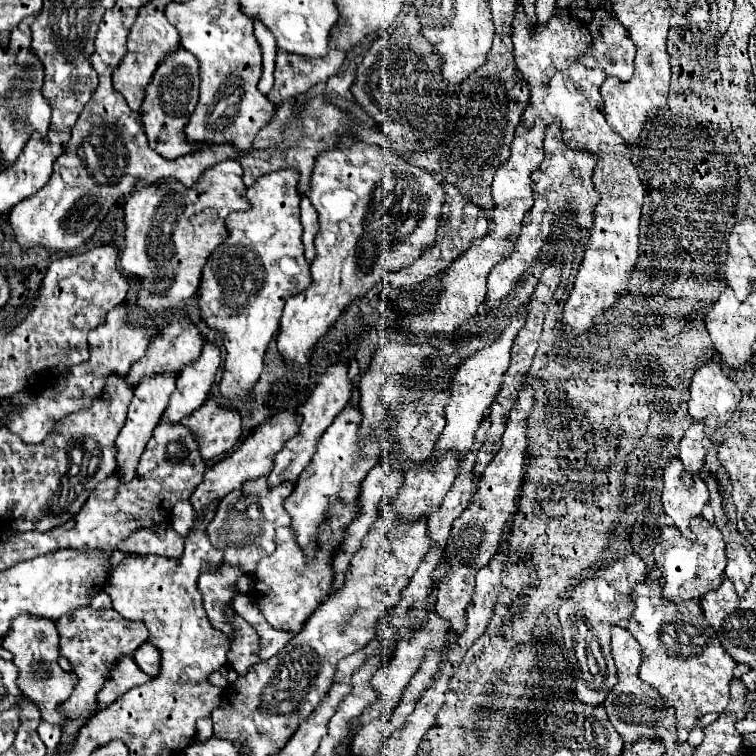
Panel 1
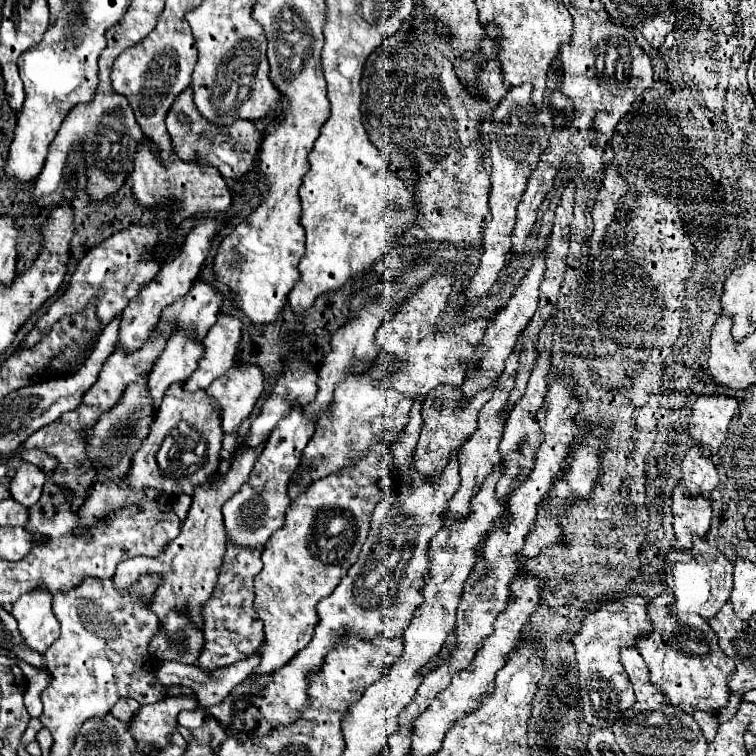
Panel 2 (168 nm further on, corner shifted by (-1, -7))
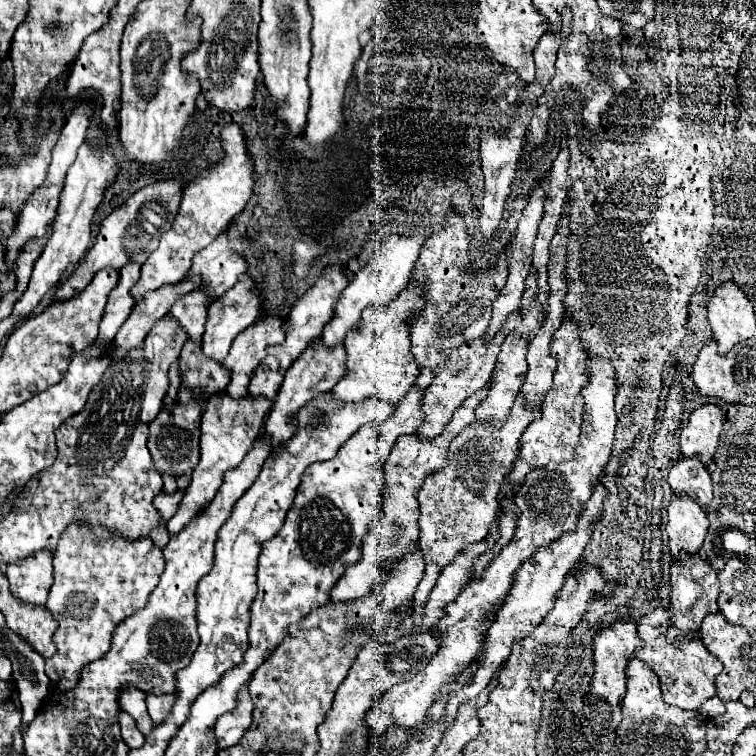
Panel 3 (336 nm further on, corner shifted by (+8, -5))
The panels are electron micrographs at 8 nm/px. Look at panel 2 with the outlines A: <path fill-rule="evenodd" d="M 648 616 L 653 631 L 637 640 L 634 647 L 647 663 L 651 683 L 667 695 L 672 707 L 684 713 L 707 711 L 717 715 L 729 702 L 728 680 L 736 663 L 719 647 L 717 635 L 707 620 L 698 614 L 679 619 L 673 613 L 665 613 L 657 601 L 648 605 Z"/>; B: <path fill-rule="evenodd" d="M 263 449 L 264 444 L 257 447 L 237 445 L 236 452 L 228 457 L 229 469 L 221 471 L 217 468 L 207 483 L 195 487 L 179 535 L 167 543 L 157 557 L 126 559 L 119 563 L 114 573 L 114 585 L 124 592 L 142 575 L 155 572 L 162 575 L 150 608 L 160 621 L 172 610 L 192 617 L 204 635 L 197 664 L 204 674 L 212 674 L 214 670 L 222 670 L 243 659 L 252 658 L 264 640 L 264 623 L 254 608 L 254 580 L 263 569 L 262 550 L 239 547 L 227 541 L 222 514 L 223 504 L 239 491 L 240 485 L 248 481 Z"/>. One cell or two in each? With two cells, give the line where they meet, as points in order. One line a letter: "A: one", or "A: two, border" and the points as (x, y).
A: one
B: two, border (226, 540), (215, 585), (211, 589), (211, 594), (202, 605), (201, 628)

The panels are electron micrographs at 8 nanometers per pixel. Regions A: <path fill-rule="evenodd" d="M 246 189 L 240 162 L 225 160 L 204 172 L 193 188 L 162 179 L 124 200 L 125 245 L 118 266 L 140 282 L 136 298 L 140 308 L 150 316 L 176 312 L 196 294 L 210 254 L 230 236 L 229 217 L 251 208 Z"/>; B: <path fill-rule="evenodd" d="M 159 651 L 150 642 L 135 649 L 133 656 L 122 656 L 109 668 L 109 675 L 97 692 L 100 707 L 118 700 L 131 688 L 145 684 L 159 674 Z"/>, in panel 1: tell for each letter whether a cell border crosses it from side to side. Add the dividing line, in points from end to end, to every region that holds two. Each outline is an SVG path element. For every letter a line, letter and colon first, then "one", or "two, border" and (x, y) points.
A: one
B: two, border (133, 656), (132, 659), (135, 663), (148, 675), (153, 676)

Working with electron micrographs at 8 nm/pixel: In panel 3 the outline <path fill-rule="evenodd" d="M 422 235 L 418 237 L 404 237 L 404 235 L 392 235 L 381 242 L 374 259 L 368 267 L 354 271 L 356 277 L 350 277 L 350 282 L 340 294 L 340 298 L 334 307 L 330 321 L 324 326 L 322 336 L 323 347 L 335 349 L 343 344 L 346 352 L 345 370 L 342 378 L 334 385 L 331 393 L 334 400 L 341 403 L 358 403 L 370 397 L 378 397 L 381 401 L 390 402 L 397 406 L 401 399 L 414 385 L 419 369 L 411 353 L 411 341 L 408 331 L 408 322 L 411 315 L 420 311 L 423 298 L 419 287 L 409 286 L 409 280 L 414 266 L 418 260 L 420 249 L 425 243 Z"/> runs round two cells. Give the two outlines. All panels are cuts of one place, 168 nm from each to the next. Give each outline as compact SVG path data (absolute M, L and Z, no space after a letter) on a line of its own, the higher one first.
M392 235L381 242L380 248L376 251L374 259L368 267L354 271L356 277L350 277L350 282L340 294L340 298L334 307L330 321L324 326L322 336L323 347L335 349L337 345L343 344L348 332L358 329L361 326L364 311L371 306L386 306L390 304L398 294L409 286L409 280L413 273L414 266L418 260L420 249L425 243L422 235L418 237L404 237L404 235Z
M406 286L390 304L386 306L371 306L364 311L361 326L348 332L344 338L343 345L346 352L344 374L338 380L338 383L334 385L332 391L329 391L334 400L347 404L365 401L370 397L378 397L381 401L390 402L395 406L400 403L419 375L418 366L411 353L408 322L411 315L420 311L422 305L423 298L419 287Z

